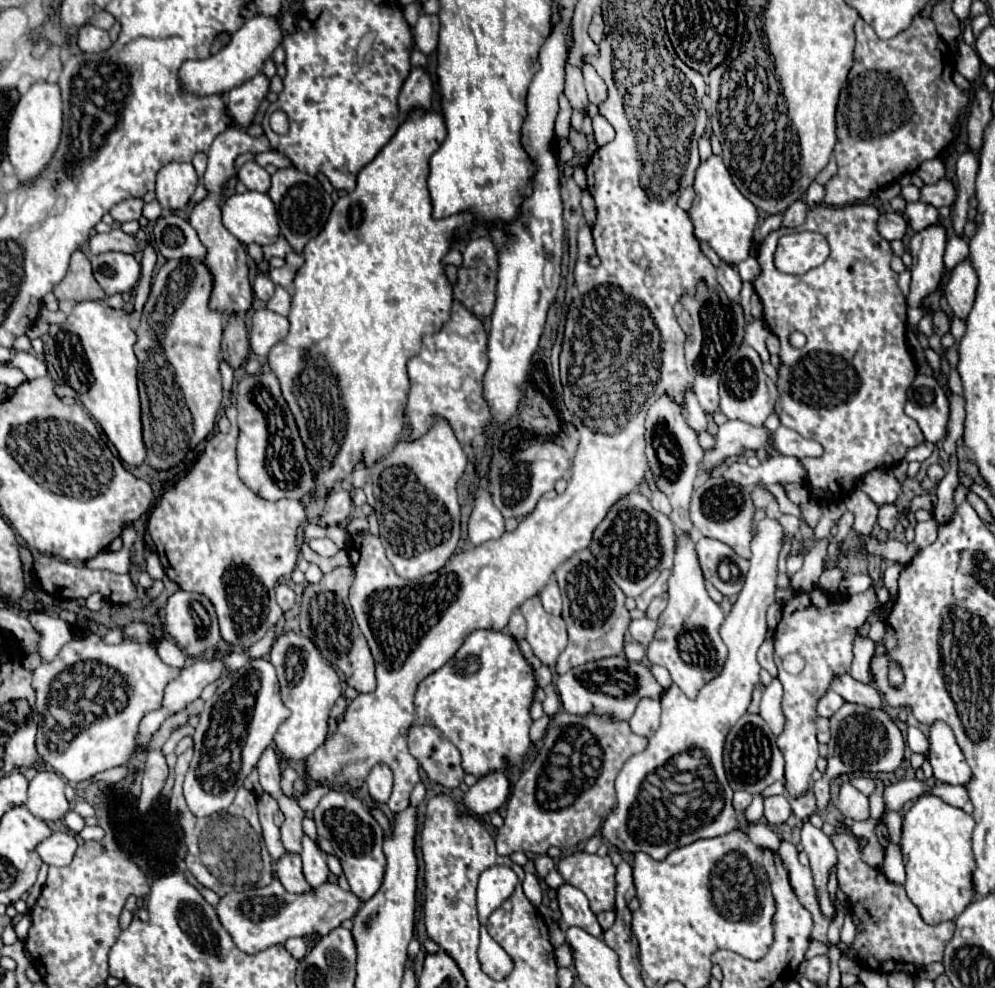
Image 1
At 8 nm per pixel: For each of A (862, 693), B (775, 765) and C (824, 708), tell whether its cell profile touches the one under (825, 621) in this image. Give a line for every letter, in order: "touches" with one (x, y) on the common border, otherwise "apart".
A: touches (836, 676)
B: touches (782, 757)
C: touches (818, 702)

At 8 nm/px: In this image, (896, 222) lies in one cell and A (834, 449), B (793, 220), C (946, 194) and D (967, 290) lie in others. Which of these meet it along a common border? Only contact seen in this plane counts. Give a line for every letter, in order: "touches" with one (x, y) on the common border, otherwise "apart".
A: touches (878, 230)
B: apart
C: apart
D: apart

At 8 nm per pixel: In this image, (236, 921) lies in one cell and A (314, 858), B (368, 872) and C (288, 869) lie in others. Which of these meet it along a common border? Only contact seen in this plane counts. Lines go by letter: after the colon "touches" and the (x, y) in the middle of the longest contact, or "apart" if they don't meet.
A: touches (320, 884)
B: touches (356, 895)
C: touches (287, 889)

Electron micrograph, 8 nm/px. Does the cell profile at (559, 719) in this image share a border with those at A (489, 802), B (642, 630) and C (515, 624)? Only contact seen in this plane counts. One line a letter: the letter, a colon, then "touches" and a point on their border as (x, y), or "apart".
A: touches (507, 797)
B: apart
C: apart

